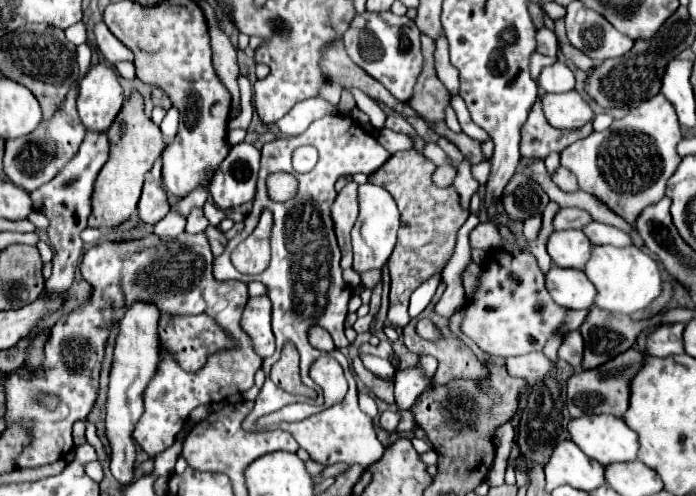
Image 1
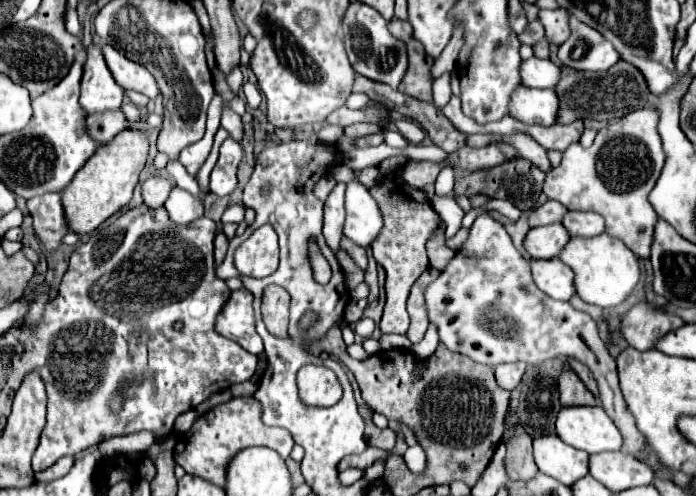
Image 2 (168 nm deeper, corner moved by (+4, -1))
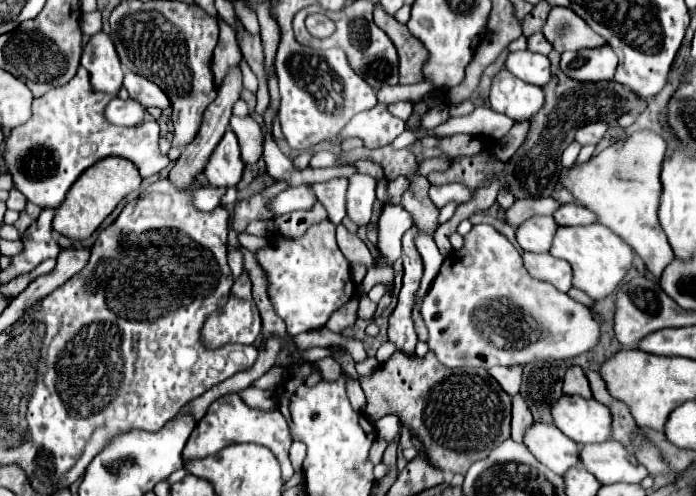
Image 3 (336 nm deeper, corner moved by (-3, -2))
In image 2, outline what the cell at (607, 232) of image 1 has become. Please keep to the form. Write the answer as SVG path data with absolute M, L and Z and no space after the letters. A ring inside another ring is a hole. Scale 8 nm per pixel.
M568 212L562 220L564 228L570 232L570 236L584 236L584 238L592 238L592 236L600 236L606 232L606 224L604 218L596 212Z

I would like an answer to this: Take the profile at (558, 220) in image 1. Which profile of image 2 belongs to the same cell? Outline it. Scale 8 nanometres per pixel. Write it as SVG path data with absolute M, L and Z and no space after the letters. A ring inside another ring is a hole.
M548 200L546 204L542 204L540 208L536 208L530 214L530 226L548 226L548 224L556 224L562 222L566 208L560 202Z

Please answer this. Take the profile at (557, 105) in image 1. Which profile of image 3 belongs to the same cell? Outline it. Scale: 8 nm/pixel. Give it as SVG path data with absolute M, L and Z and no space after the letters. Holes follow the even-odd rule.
M501 69L491 83L489 105L493 111L509 115L515 121L531 119L543 107L543 91Z

